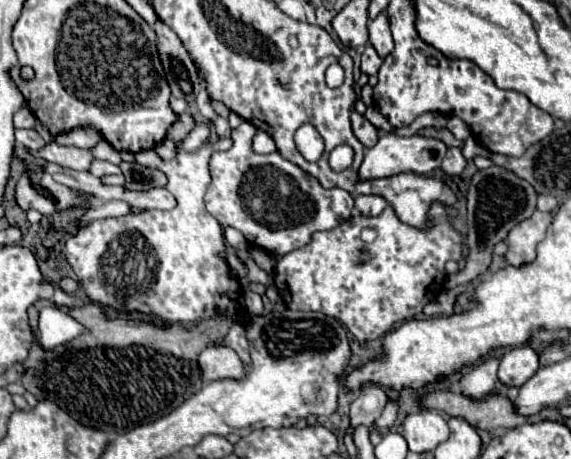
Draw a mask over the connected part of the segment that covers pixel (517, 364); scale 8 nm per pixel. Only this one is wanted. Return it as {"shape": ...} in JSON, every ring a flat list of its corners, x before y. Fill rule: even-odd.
{"shape":[[521,345,503,355,499,363,499,381,505,387,521,387,539,369,539,357,529,345]]}

